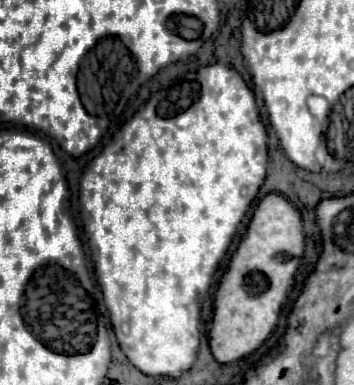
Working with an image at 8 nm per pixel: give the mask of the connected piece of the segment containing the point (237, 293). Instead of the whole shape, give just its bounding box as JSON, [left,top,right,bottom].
[209,193,303,363]

